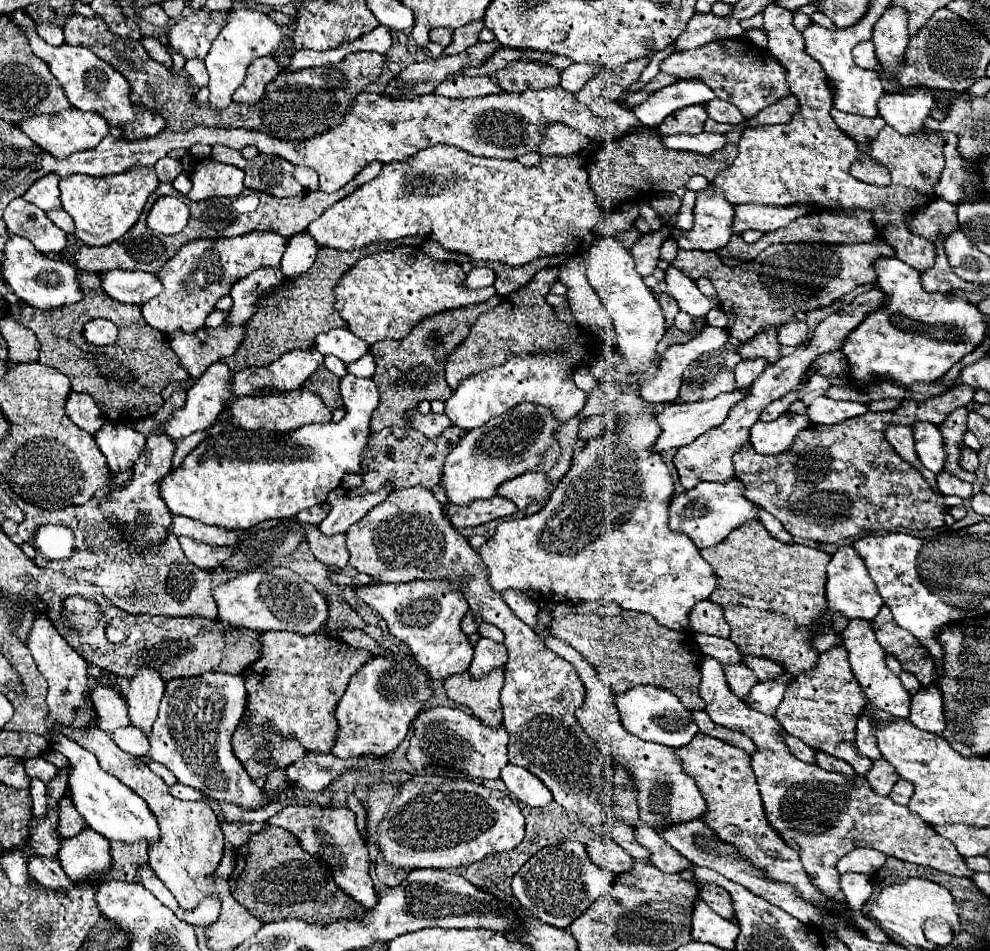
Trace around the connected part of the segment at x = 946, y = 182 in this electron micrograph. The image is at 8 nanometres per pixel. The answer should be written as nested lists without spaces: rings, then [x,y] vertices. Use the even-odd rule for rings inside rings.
[[[941,133],[947,135],[947,147],[945,147],[945,169],[941,173],[939,183],[933,187],[933,193],[949,203],[961,203],[965,201],[963,193],[963,183],[969,177],[967,171],[963,171],[963,159],[957,155],[957,139],[951,133]]]

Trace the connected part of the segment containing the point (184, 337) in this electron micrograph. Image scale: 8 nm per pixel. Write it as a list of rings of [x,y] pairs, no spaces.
[[[221,325],[217,329],[203,327],[195,333],[175,331],[175,335],[169,335],[171,349],[179,355],[181,365],[193,379],[199,379],[211,363],[231,355],[235,345],[239,345],[239,339],[243,339],[243,325]]]

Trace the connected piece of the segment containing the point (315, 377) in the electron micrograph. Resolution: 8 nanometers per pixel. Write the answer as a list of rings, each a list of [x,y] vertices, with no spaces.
[[[323,365],[313,375],[309,375],[309,379],[303,383],[303,387],[319,393],[319,397],[323,399],[323,403],[329,409],[337,409],[343,405],[343,399],[339,393],[339,377],[331,371],[327,371]]]

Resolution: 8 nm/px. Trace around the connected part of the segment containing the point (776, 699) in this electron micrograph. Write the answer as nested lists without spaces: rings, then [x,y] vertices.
[[[785,673],[785,679],[777,679],[777,681],[771,681],[771,683],[757,683],[749,695],[743,697],[743,703],[759,713],[765,713],[765,715],[775,715],[781,699],[783,699],[783,693],[789,685],[791,677]]]

